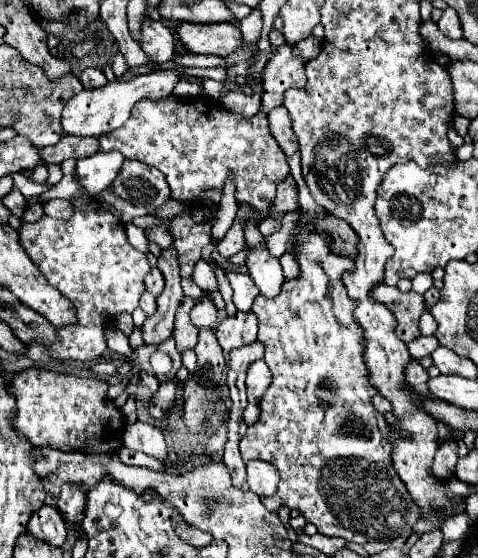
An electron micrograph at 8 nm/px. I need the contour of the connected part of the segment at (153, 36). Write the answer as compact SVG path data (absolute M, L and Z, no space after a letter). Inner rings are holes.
M148 19L142 31L142 51L156 63L168 63L174 57L174 35L162 21Z

